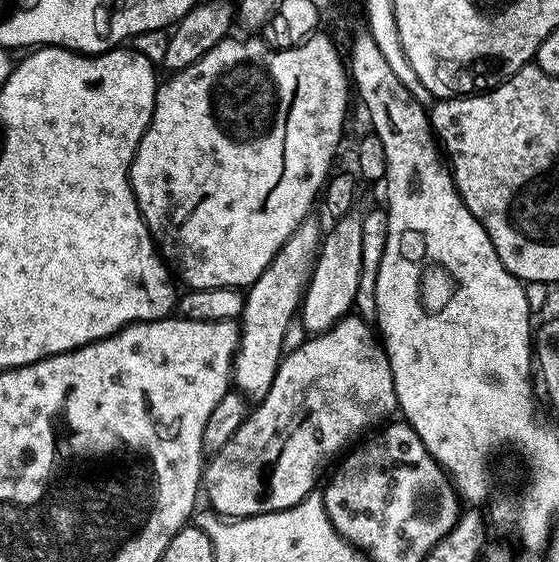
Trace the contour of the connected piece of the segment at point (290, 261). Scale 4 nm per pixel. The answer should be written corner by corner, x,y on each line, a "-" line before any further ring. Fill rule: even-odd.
308,219
285,239
281,251
261,271
261,275
249,286
245,293
245,307
238,322
239,349
235,352
233,366
233,385
248,402
258,403
269,391
273,379
279,370
280,361
284,360
282,344
286,331
296,320
303,303
303,294
311,280
311,268
319,255
321,228
314,219

